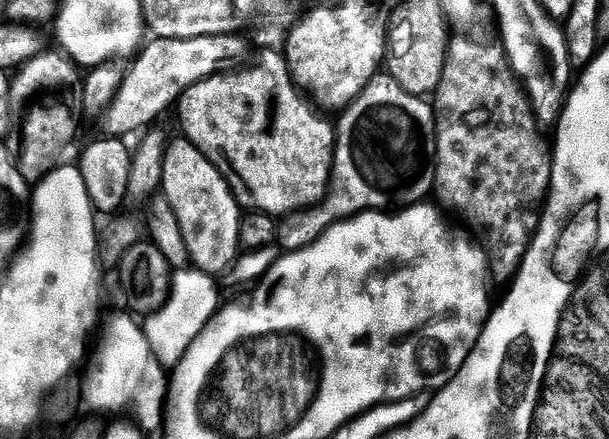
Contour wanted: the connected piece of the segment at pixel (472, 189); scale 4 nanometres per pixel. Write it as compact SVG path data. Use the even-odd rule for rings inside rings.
M454 37L451 38L450 48L446 54L446 64L444 73L440 77L440 85L432 99L432 106L436 116L436 134L438 137L438 153L434 161L434 189L433 198L438 198L437 202L441 204L447 212L455 211L464 222L470 227L475 227L480 234L486 238L488 248L488 271L491 276L494 275L503 285L509 284L518 273L518 267L522 264L522 259L530 247L530 242L534 240L534 234L538 231L538 221L542 217L546 196L550 194L550 178L552 177L552 147L542 136L543 128L534 115L534 109L530 106L530 100L527 99L525 90L518 77L510 68L510 60L506 58L505 50L497 42L480 43L484 41L471 41L469 38Z

